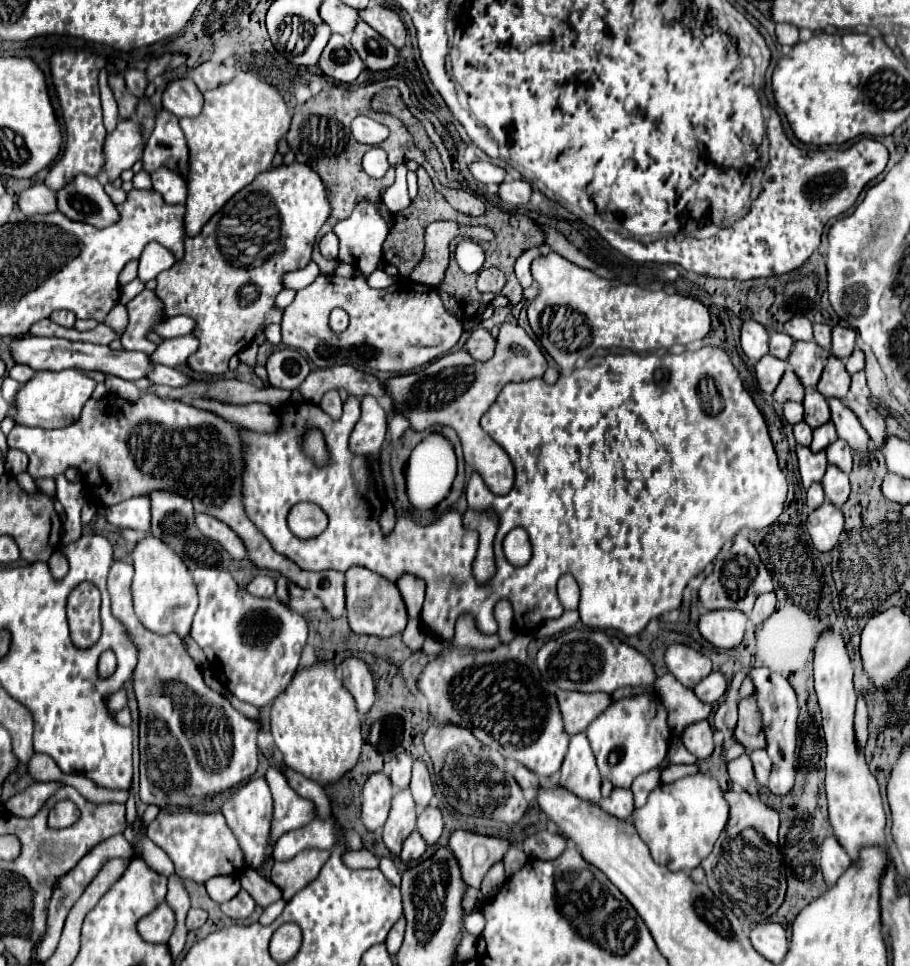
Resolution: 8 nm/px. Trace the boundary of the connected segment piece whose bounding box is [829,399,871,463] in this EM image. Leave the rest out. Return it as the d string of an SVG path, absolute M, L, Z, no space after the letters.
M829 399L829 407L831 407L831 421L837 427L837 435L841 439L845 439L859 453L863 463L869 463L871 437L867 435L867 431L859 423L857 415L853 411L849 411L839 399Z

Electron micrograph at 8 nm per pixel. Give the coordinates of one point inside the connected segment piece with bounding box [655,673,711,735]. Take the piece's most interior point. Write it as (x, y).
(682, 706)

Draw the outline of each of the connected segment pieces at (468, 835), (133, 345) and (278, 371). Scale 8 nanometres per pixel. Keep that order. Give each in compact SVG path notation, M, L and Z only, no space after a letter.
M457 829L451 833L449 847L459 859L463 881L469 887L479 889L481 879L489 867L503 859L503 855L515 845L513 839L501 839L493 835L479 835L473 831Z
M141 291L135 299L127 303L129 325L121 335L121 345L127 351L142 351L151 355L157 348L156 344L147 339L155 325L165 321L165 311L155 291Z
M281 349L281 351L275 351L269 359L267 359L267 377L269 377L269 383L273 387L279 387L279 389L297 389L305 377L309 375L311 367L307 363L307 359L295 351L295 349Z

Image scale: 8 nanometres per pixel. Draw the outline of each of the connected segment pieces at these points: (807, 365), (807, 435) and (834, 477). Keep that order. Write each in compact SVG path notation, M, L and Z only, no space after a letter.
M797 341L793 345L793 351L787 357L787 363L795 371L795 375L803 383L803 387L809 389L819 383L821 371L825 367L825 359L827 359L827 353L821 347L817 347L817 343Z
M805 421L793 425L793 435L799 445L811 445L811 427Z
M829 465L827 473L825 473L823 481L821 481L821 485L825 489L825 497L833 505L841 507L849 499L849 477L839 467Z

